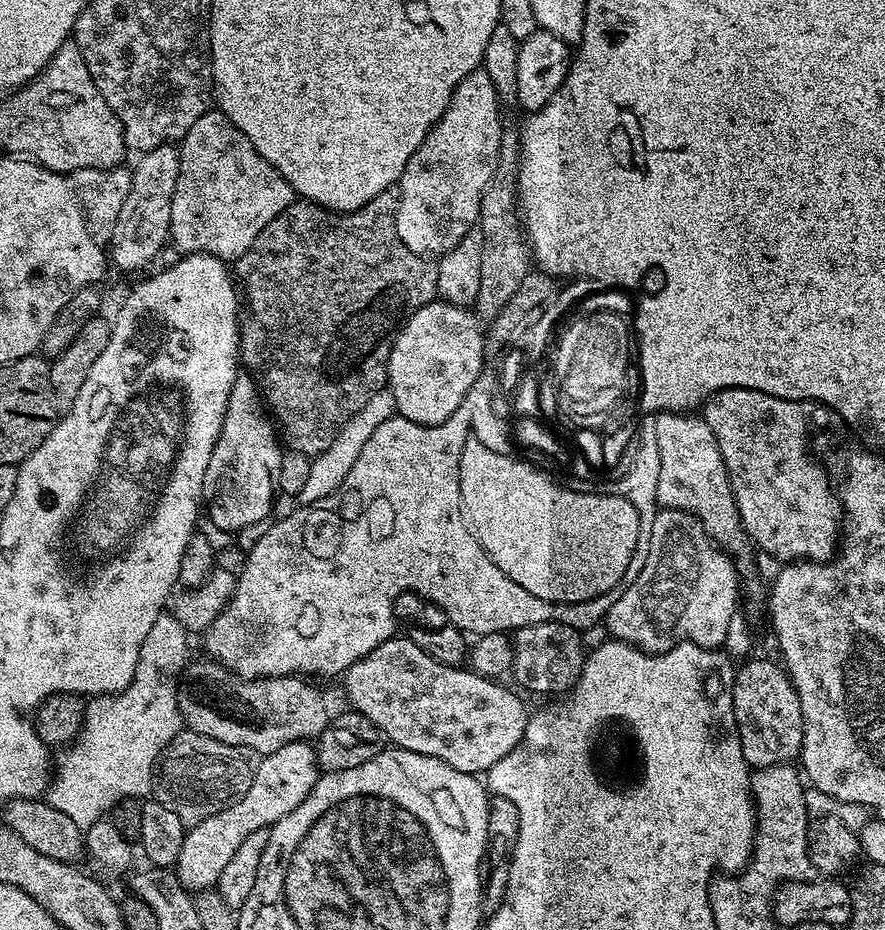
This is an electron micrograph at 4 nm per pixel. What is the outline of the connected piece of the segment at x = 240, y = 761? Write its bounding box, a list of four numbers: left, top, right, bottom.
[154,730,258,825]

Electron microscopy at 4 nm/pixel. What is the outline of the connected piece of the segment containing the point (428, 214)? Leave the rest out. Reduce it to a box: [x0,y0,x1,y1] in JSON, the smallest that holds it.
[396,70,505,258]

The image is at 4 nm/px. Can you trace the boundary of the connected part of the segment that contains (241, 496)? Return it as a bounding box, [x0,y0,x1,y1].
[202,374,282,534]

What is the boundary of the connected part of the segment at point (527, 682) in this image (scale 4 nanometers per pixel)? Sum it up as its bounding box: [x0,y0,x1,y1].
[511,622,586,693]

